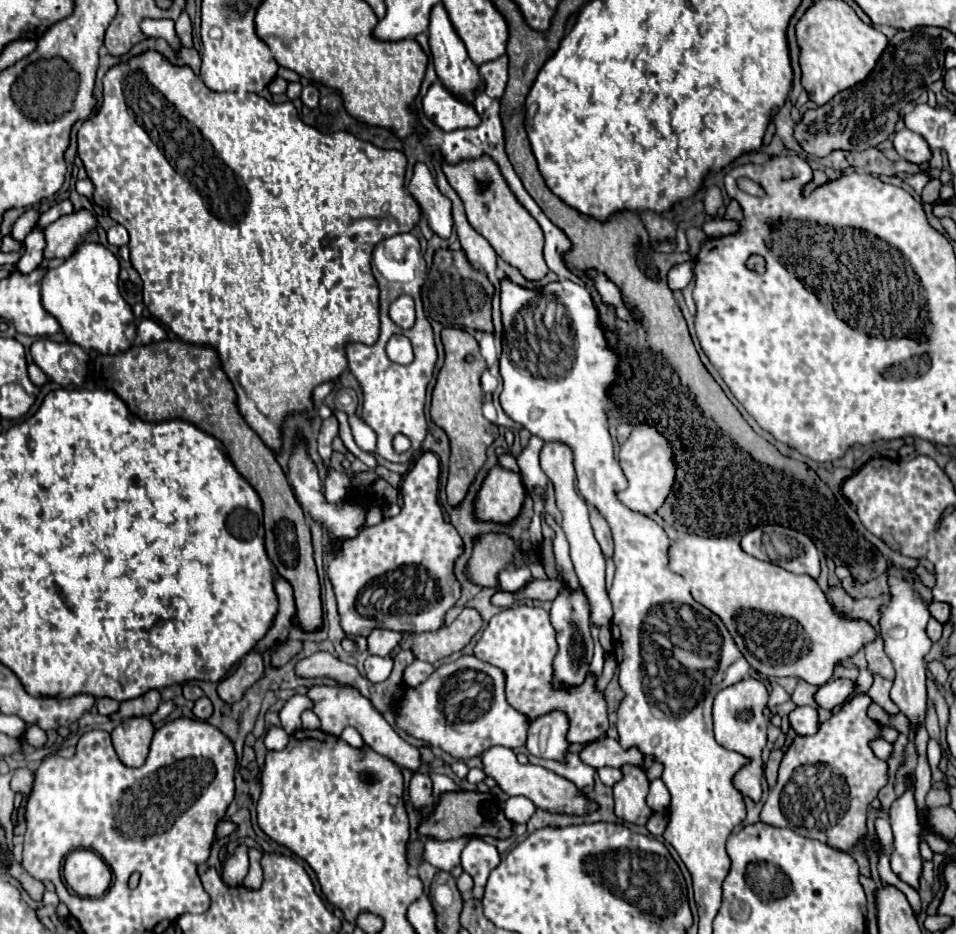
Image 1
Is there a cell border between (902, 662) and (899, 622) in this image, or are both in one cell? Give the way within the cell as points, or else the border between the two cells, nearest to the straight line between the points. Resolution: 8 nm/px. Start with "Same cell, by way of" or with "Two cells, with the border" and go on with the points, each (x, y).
Same cell, by way of (911, 628)

